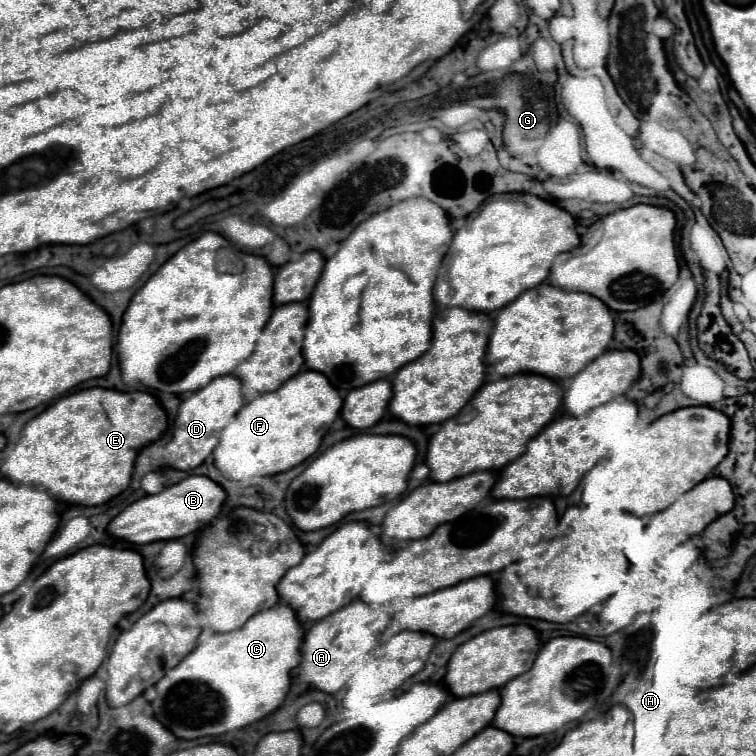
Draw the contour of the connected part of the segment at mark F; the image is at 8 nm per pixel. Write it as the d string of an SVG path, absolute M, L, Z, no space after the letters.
M303 370L297 376L293 376L291 380L287 380L279 390L245 394L245 398L247 398L247 406L243 406L239 412L235 412L235 416L231 416L231 420L227 420L225 426L221 424L221 428L225 428L225 430L221 432L221 438L213 450L215 466L229 480L247 480L253 476L279 474L279 472L285 472L285 470L301 464L303 460L307 460L309 456L313 456L319 450L325 432L337 420L337 416L343 408L343 398L339 396L339 392L331 386L327 376L323 376L317 370Z

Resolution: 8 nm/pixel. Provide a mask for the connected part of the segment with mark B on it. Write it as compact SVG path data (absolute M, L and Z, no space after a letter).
M191 474L189 478L181 480L179 484L167 486L159 494L145 496L145 498L133 502L119 516L115 516L111 520L107 530L109 530L111 536L129 540L133 544L147 544L147 542L155 542L155 540L183 538L191 532L205 528L221 512L225 498L227 498L227 492L223 490L223 486L219 486L217 482L213 482L207 476Z

